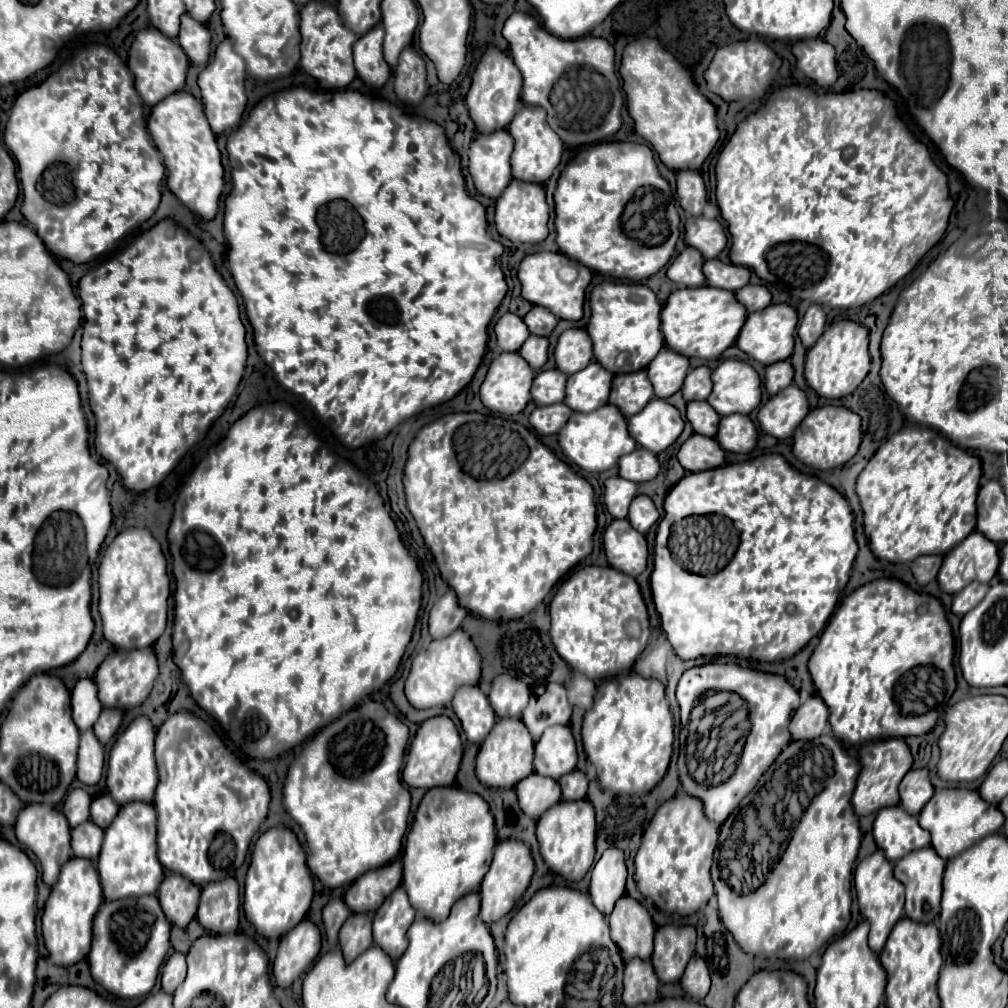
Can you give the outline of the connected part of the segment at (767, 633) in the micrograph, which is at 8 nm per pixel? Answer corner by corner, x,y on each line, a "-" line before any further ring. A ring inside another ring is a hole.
768,454
744,464
686,474
668,492
664,512
656,534
650,584
662,628
682,660
738,656
752,662
780,662
796,656
824,630
850,580
850,570
858,552
852,526
854,516
848,500
838,490
814,476
794,470
780,454
-
788,604
796,606
794,614
786,612

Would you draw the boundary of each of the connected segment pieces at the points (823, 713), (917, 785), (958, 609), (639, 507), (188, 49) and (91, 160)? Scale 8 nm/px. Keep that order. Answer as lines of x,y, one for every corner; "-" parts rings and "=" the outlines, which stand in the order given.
810,696
790,722
792,740
814,740
828,726
828,706
820,696
=
926,768
910,770
900,782
900,806
912,816
918,816
924,804
928,804
932,796
934,796
934,786
930,784
=
970,584
968,588
964,588
962,592
958,592
954,596
952,612
956,616
964,616
972,608
976,608
976,604
980,604
980,600
984,600
986,592
988,592
988,584
=
636,496
632,500
628,520
630,520
632,528
636,528
640,534
646,534
658,522
658,518
660,518
660,514
648,496
=
184,14
180,34
178,34
176,40
178,40
178,44
182,46
182,50
186,52
186,56
190,58
192,64
202,66
202,64
208,62
212,48
210,48
210,32
204,24
200,24
194,18
190,18
188,14
=
88,46
78,50
74,58
46,82
22,92
10,110
4,142
18,162
18,178
24,194
22,214
32,230
44,240
46,248
58,258
86,264
102,252
114,250
118,240
146,222
160,204
164,164
148,134
142,98
134,90
132,72
128,72
120,56
108,46

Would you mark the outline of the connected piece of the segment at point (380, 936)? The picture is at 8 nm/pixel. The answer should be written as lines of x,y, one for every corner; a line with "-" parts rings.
398,886
374,916
374,944
380,946
392,960
398,960
408,948
406,932
414,918
416,912
408,900
408,894
402,886

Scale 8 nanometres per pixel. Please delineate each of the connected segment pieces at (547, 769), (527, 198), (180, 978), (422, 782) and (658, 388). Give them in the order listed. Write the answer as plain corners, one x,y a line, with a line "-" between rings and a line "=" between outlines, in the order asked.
552,726
536,742
534,770
542,776
558,780
576,768
576,742
568,726
=
512,180
510,186
496,200
496,230
502,238
520,244
540,244
548,236
548,204
540,184
=
174,952
162,968
162,978
160,978
162,990
166,994
172,994
184,982
184,976
186,976
186,958
184,954
=
436,716
420,724
416,736
412,738
406,758
404,758
404,770
402,778
412,788
438,788
448,786
456,782
456,772
462,760
462,740
454,726
454,722
446,716
=
662,348
660,354
650,362
650,366
646,368
648,380
654,386
654,394
656,398
670,398
672,394
676,394
682,388
682,382
688,374
688,358
670,350
670,348

